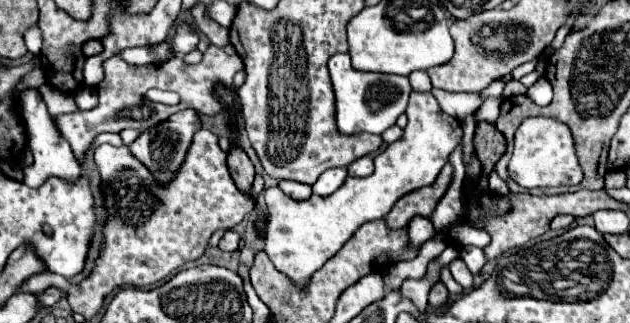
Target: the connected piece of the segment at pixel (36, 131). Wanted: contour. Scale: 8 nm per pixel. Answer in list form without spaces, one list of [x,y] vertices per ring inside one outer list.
[[[27,88],[19,94],[23,100],[23,126],[27,130],[27,148],[33,152],[35,162],[23,170],[23,182],[27,186],[41,186],[49,176],[63,176],[63,180],[75,180],[79,176],[81,166],[77,164],[69,144],[59,138],[59,130],[53,124],[51,114],[47,112],[45,102],[41,100],[39,92],[33,88]]]

